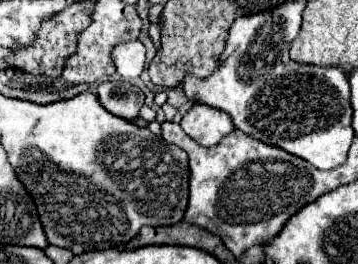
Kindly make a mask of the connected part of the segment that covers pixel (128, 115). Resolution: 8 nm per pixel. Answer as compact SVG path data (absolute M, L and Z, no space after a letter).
M125 80L101 82L97 96L105 110L125 120L135 120L139 116L141 106L145 104L145 94L137 86Z

